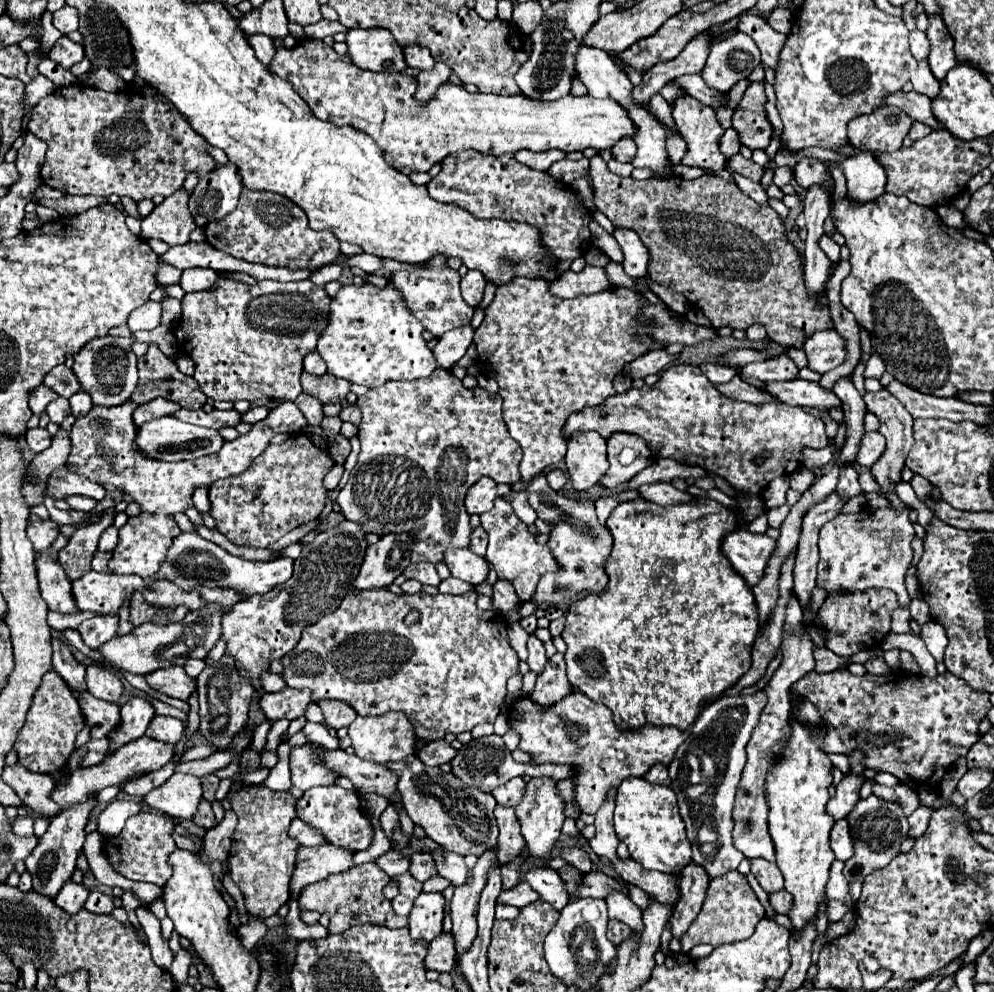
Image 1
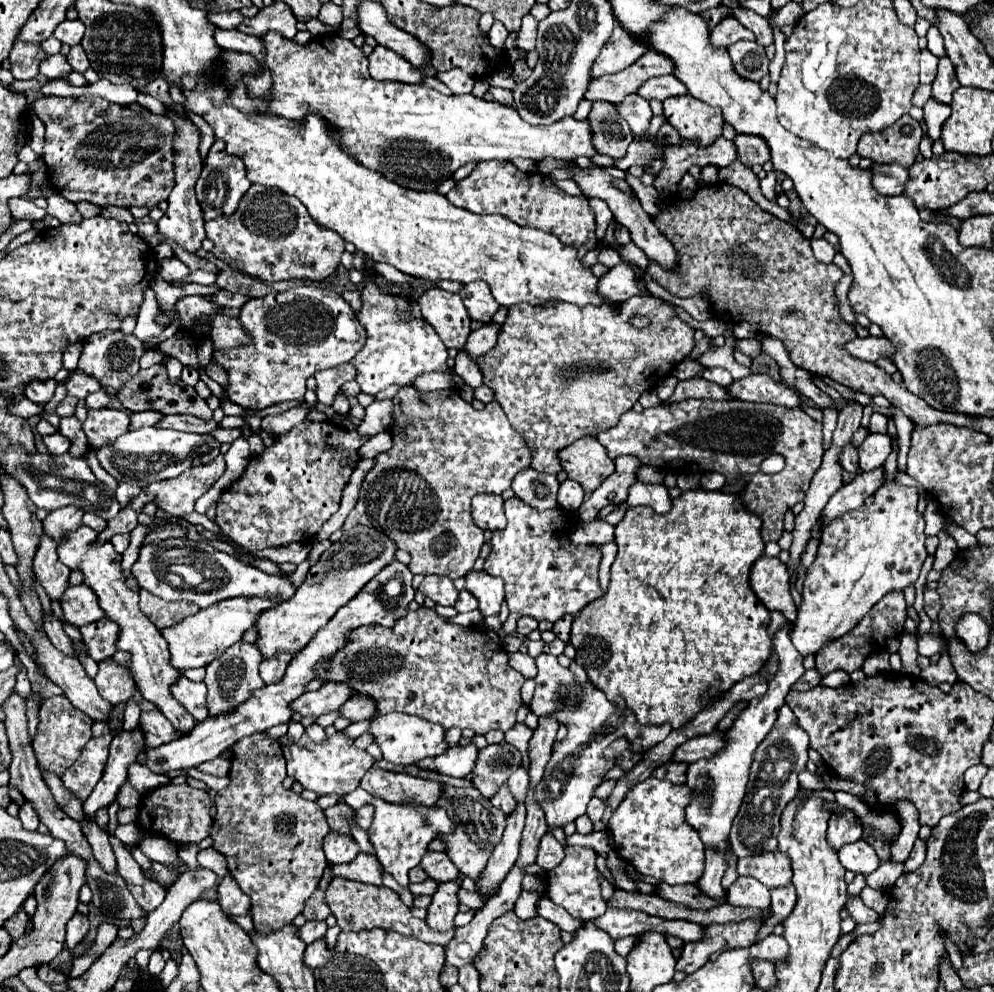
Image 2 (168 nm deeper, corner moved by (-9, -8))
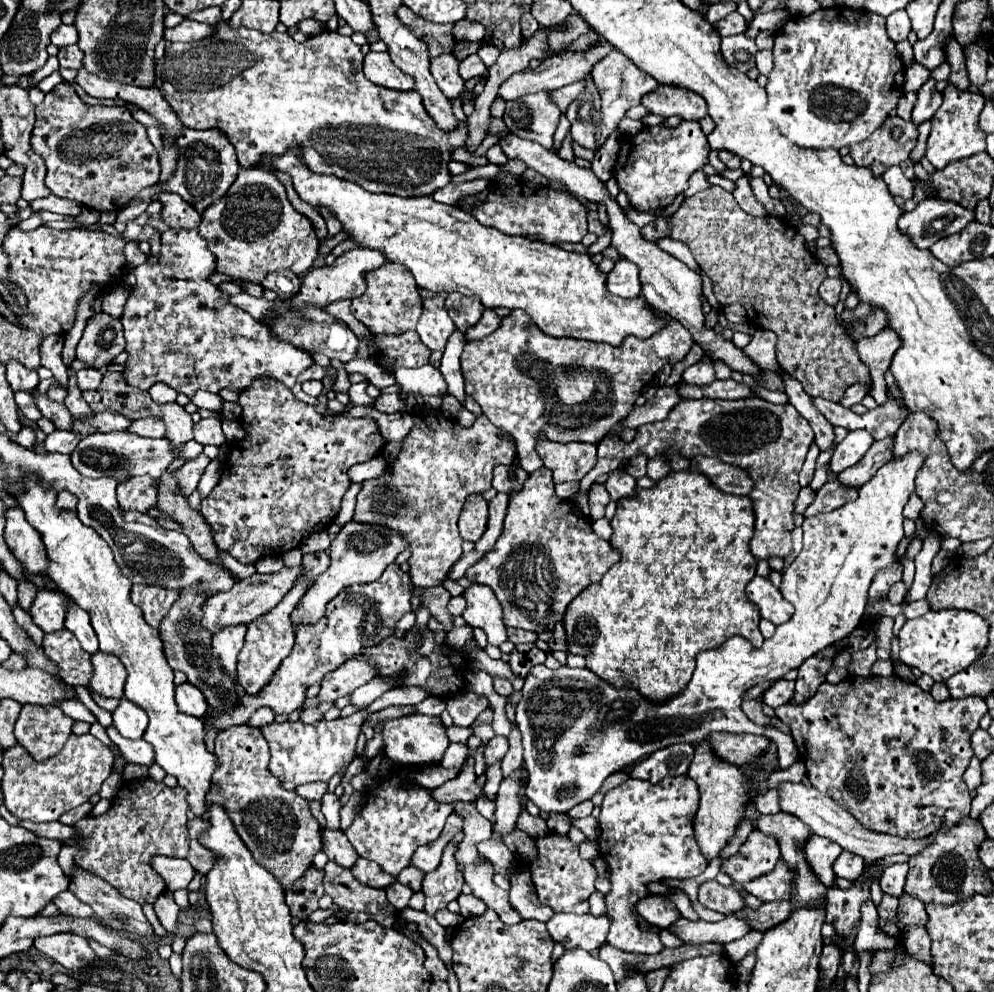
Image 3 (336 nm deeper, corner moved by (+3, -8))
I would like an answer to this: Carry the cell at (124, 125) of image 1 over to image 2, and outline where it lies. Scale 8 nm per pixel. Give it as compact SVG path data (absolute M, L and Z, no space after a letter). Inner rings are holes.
M78 96L78 98L38 98L34 102L36 116L46 126L46 142L42 158L48 166L50 182L56 184L58 194L70 202L92 202L100 208L106 206L148 206L156 208L158 202L166 200L174 188L174 152L172 136L174 122L164 114L156 116L140 104L120 106L100 96Z

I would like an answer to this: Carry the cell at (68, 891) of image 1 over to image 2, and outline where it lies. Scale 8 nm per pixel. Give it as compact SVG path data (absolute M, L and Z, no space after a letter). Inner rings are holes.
M76 912L74 918L68 922L68 928L66 928L66 942L64 942L64 946L66 946L68 950L76 948L76 944L80 944L80 942L86 938L88 928L90 928L88 918L82 916L80 912Z

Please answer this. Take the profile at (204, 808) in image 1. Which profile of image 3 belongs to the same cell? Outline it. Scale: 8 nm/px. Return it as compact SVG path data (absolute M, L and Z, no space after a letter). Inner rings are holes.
M152 778L124 780L112 800L112 806L102 816L86 816L76 822L78 838L84 838L80 852L74 856L78 866L102 876L110 882L122 896L132 898L140 904L154 902L166 884L160 874L150 866L150 858L156 854L186 858L188 854L188 792L180 786L168 788L164 782L154 782Z

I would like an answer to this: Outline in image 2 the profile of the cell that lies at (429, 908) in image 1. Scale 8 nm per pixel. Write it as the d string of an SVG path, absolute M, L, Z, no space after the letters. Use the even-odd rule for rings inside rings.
M450 880L450 884L438 884L432 904L428 908L426 924L434 930L450 930L454 926L454 916L458 914L458 890L462 880Z

